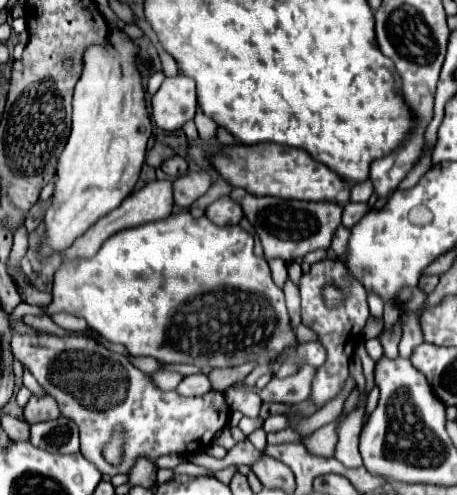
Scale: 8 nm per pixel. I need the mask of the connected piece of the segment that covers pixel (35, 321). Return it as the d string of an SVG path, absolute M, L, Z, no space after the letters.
M44 314L42 316L35 315L25 315L22 317L22 320L27 325L38 329L44 330L45 332L56 334L58 336L70 336L72 334L71 331L66 331L59 326L57 326L51 319L50 316Z

